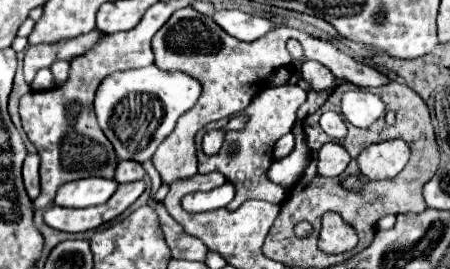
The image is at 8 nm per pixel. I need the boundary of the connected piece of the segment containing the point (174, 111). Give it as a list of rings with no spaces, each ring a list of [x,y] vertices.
[[[157,65],[119,71],[103,79],[95,95],[95,113],[119,159],[143,163],[153,157],[161,141],[175,129],[177,119],[201,95],[201,83],[181,71],[161,71]]]

